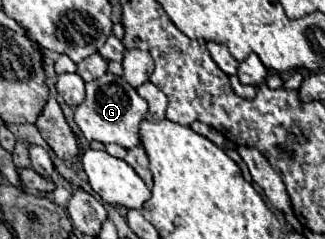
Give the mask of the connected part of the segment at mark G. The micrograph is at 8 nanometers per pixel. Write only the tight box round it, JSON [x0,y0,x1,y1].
[75,72,147,150]

